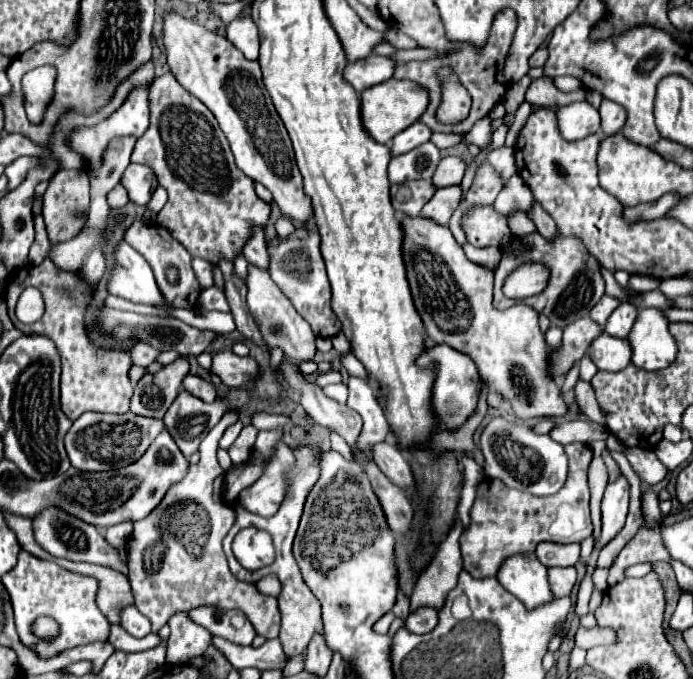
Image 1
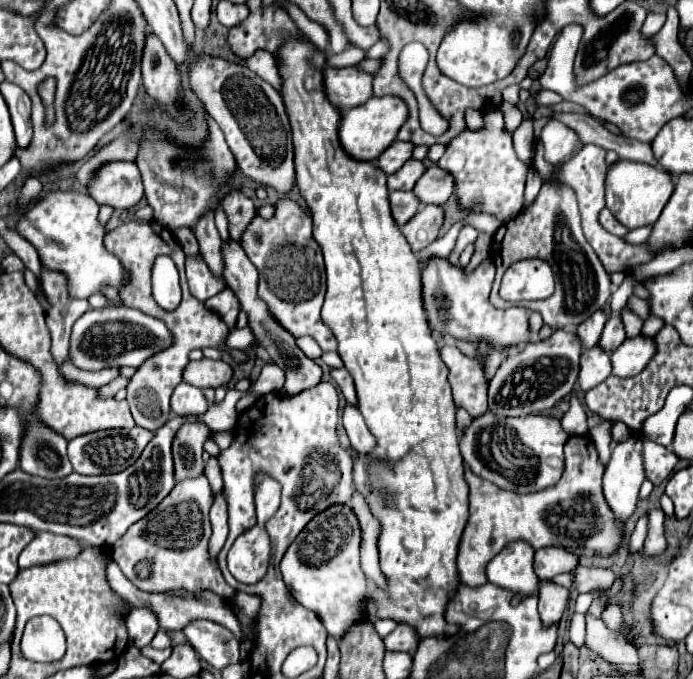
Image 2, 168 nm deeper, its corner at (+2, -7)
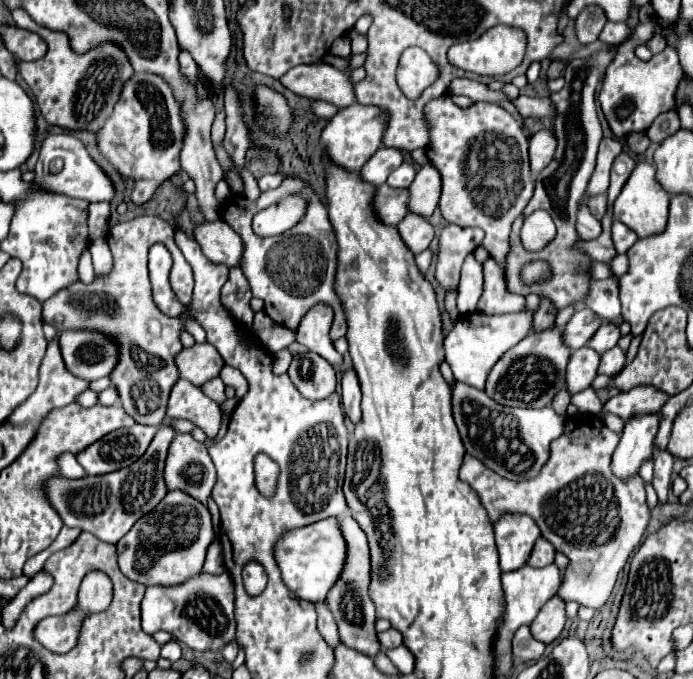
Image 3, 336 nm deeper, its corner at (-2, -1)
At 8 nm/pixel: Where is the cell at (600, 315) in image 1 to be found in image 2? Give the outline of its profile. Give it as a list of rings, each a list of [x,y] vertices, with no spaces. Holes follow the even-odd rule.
[[[598,310],[596,314],[592,314],[592,318],[586,318],[578,328],[576,328],[576,334],[582,342],[584,348],[592,348],[598,344],[600,340],[600,334],[602,334],[602,328],[606,324],[606,314],[602,310]]]

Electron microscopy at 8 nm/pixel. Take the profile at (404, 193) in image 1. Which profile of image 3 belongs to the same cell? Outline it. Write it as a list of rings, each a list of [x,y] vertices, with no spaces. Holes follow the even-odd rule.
[[[388,184],[378,186],[374,208],[380,214],[380,220],[390,226],[396,226],[408,214],[408,190],[388,188]]]

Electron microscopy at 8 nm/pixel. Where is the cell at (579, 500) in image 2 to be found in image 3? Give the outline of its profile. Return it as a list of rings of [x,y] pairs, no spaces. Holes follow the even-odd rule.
[[[576,414],[576,416],[568,418],[566,432],[550,444],[550,460],[546,462],[542,472],[532,480],[524,480],[524,482],[506,480],[506,478],[498,476],[496,472],[492,472],[490,468],[484,468],[484,464],[480,460],[476,460],[474,456],[468,456],[468,454],[464,456],[464,464],[460,468],[460,474],[462,474],[460,480],[470,484],[470,488],[478,494],[492,524],[496,524],[496,520],[504,514],[528,514],[538,524],[542,536],[548,542],[552,542],[552,546],[558,552],[562,552],[570,558],[570,566],[566,570],[566,576],[558,590],[558,596],[564,602],[576,600],[576,602],[590,606],[594,610],[600,610],[606,604],[608,596],[612,594],[618,572],[626,566],[630,554],[640,546],[642,534],[650,520],[650,510],[646,506],[644,482],[640,480],[640,476],[620,482],[610,470],[610,458],[618,446],[618,440],[620,440],[620,436],[614,434],[612,430],[608,430],[598,416]]]

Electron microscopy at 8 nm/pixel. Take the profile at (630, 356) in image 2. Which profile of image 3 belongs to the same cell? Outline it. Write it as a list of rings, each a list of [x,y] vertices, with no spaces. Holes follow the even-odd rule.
[[[616,346],[616,348],[602,354],[600,374],[618,374],[624,366],[626,366],[626,350]]]

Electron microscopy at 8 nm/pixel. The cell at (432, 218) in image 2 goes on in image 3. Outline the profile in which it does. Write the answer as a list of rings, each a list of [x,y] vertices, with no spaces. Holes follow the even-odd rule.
[[[408,212],[396,228],[402,240],[408,244],[408,248],[412,248],[414,254],[426,250],[434,238],[434,228],[430,220],[424,216],[414,216],[414,212]]]

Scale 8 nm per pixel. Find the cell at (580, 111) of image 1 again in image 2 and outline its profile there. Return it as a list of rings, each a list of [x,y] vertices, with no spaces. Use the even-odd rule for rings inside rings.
[[[548,120],[540,132],[540,142],[544,148],[544,160],[548,164],[556,164],[576,148],[578,138],[562,122]]]

